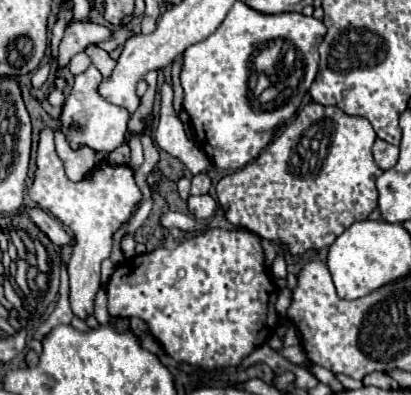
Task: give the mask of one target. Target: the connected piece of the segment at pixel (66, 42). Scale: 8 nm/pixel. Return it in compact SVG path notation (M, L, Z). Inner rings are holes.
M72 21L66 31L64 37L60 41L60 55L58 55L58 63L60 65L68 65L70 57L84 51L86 45L90 43L102 43L108 41L112 37L112 29L98 25L98 23L82 23L82 21Z

